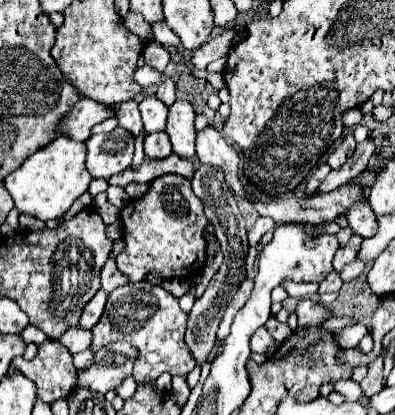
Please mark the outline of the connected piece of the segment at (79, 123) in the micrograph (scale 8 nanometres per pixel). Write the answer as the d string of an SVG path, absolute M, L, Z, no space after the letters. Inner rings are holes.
M81 98L73 110L61 120L59 130L63 132L63 136L77 140L77 142L85 142L91 136L91 128L99 122L103 122L105 118L113 116L103 104L89 100L89 98Z

